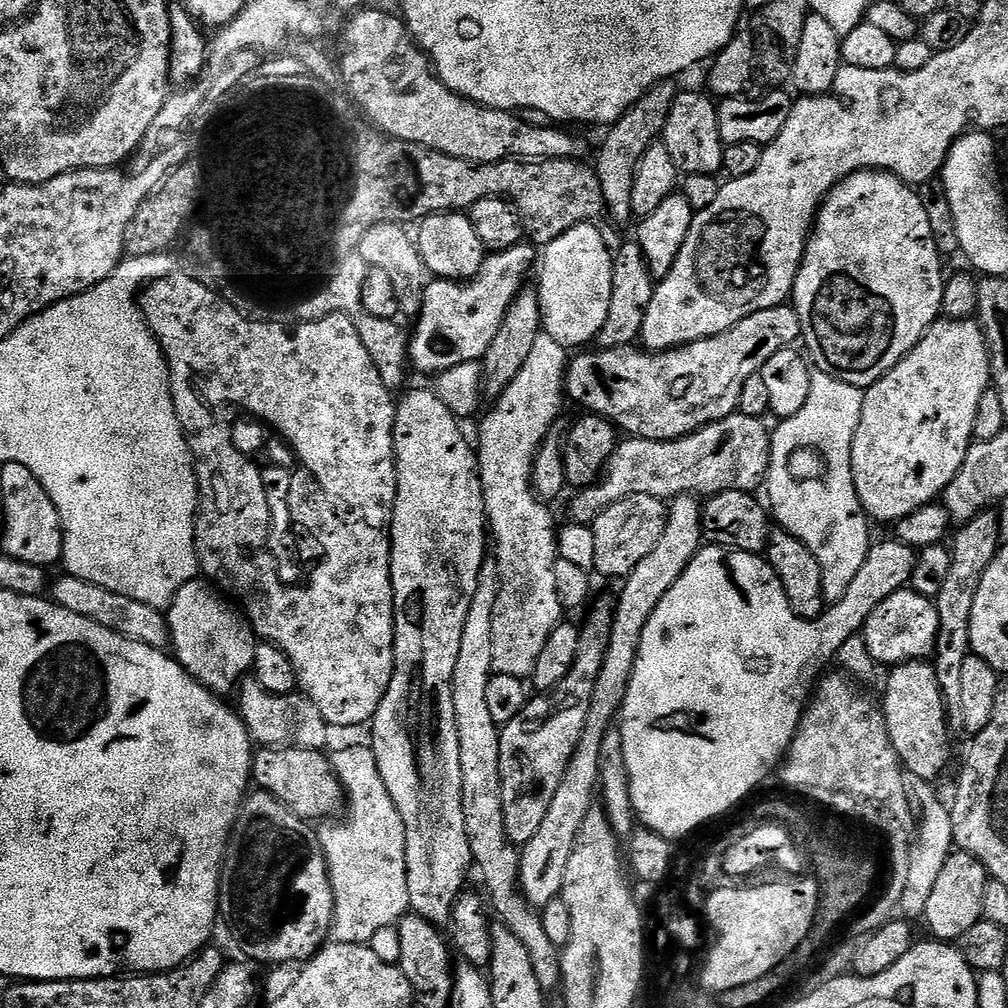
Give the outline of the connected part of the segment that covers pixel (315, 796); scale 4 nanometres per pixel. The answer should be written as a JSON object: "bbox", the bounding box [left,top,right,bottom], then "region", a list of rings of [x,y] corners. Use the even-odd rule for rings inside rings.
{"bbox":[252,746,345,822],"region":[[[264,746],[252,757],[255,787],[282,802],[295,816],[309,822],[323,821],[345,807],[344,787],[332,769],[331,759],[314,748],[273,748]],[[323,816],[328,816],[324,817]]]}

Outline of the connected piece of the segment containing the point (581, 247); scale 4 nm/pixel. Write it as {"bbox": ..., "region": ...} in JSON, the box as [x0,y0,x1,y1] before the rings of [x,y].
{"bbox":[536,222,613,350],"region":[[[586,222],[571,227],[554,242],[545,245],[540,258],[540,282],[536,289],[540,298],[540,318],[543,333],[569,350],[578,350],[593,343],[608,316],[612,296],[613,253],[605,244],[603,231],[596,224]]]}

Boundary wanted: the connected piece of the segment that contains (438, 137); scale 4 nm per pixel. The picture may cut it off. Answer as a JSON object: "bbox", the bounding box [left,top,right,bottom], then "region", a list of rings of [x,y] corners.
{"bbox":[338,6,583,164],"region":[[[369,6],[351,13],[349,20],[352,21],[345,26],[344,41],[340,44],[340,60],[338,56],[338,76],[341,81],[344,79],[344,84],[348,87],[348,90],[346,89],[347,95],[354,101],[355,107],[357,104],[361,108],[359,111],[385,137],[391,137],[393,140],[405,140],[427,148],[430,152],[441,152],[447,156],[479,164],[493,164],[499,160],[510,159],[519,161],[580,160],[583,157],[583,142],[578,137],[558,129],[561,127],[535,128],[532,125],[527,125],[519,115],[511,112],[499,112],[497,108],[484,108],[447,88],[436,76],[420,45],[408,33],[408,25],[395,11],[393,12],[383,12],[380,8]]]}

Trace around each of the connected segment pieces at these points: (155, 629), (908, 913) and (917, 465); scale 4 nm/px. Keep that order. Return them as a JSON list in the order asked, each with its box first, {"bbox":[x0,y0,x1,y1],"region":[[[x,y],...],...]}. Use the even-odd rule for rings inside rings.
[{"bbox":[50,574,165,648],"region":[[[61,574],[57,580],[55,577],[51,581],[50,599],[53,604],[74,614],[82,614],[82,618],[90,618],[90,622],[98,622],[98,626],[106,626],[106,630],[114,630],[114,634],[122,634],[122,638],[142,642],[151,648],[165,647],[165,613],[154,606],[146,606],[146,602],[126,598],[126,594],[114,594],[114,590],[106,590],[106,586],[94,586],[94,582],[86,582],[82,578],[67,574]]]},{"bbox":[898,777,955,920],"region":[[[911,777],[909,779],[909,793],[911,794],[915,807],[919,810],[918,845],[911,847],[911,860],[906,887],[902,893],[902,900],[898,904],[899,913],[908,920],[921,919],[926,910],[927,901],[931,897],[935,883],[951,856],[955,840],[953,838],[952,813],[948,811],[947,805],[940,802],[935,790],[936,786],[928,780]]]},{"bbox":[852,318,991,522],"region":[[[940,318],[928,327],[928,333],[877,384],[871,384],[866,389],[862,402],[862,414],[852,443],[852,473],[854,474],[854,486],[858,490],[858,498],[862,502],[864,511],[873,521],[895,522],[906,518],[914,510],[933,503],[944,492],[946,486],[950,486],[954,474],[958,474],[966,458],[968,447],[974,443],[972,431],[974,430],[974,414],[978,414],[978,398],[982,398],[982,394],[990,387],[991,378],[988,348],[984,344],[984,331],[980,329],[979,323],[972,318],[969,320]]]}]

